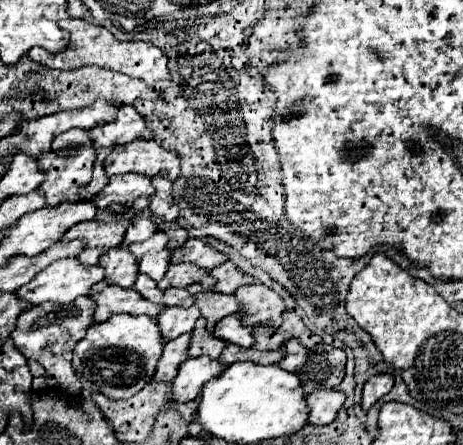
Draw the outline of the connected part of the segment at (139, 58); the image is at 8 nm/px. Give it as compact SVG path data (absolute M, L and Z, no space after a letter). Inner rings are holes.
M69 19L69 29L71 29L69 47L63 53L55 55L53 57L55 61L39 61L37 59L37 63L47 65L51 69L77 69L81 65L99 65L99 67L107 67L113 71L121 71L129 77L139 77L145 83L171 79L171 75L167 71L167 55L151 43L117 41L109 29L101 27L99 23L85 21L85 19Z

